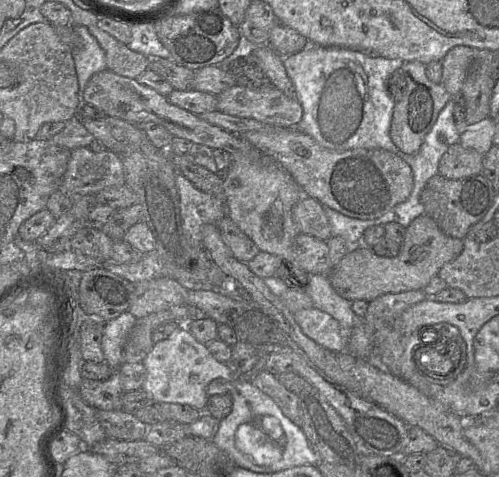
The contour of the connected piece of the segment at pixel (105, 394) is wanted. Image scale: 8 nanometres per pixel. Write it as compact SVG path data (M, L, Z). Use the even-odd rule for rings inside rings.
M113 370L106 380L83 379L78 392L82 399L95 410L122 410L121 375Z

